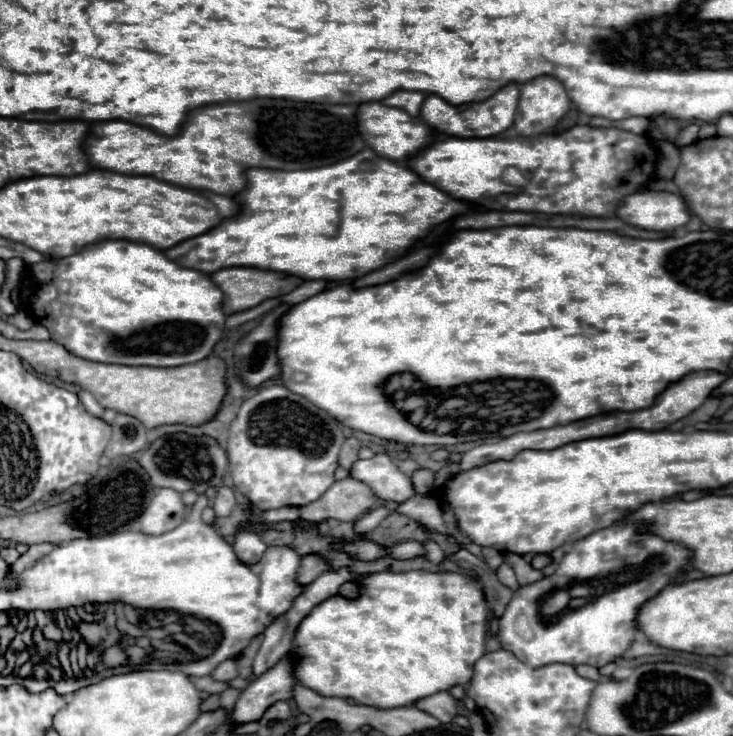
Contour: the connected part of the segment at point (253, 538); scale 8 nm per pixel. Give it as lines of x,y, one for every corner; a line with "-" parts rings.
238,532
234,542
234,552
242,564
256,564
260,562
262,554
266,552
266,544
254,532

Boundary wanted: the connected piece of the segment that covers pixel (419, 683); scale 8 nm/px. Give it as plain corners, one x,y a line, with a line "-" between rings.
378,572
352,578
358,586
356,598
342,594
330,596
298,624
292,640
292,668
296,680
322,694
352,698
358,704
390,708
408,706
418,698
432,696
450,686
470,682
476,660
484,654
488,604
482,596
482,586
462,574
436,572

